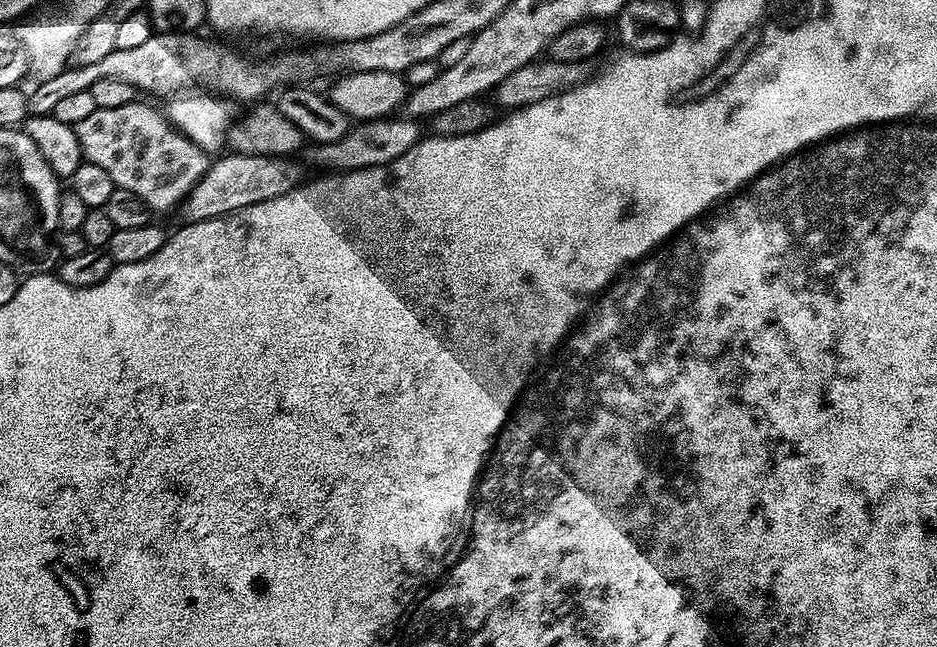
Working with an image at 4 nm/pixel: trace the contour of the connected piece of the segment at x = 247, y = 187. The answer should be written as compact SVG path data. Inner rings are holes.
M241 152L217 155L209 163L204 177L178 205L181 221L184 224L202 222L254 206L258 202L270 202L270 198L282 198L282 194L290 194L290 190L306 180L304 168L298 161L287 156L247 156Z

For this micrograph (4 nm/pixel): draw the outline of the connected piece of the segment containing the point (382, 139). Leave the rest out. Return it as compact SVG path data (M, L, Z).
M393 114L383 116L377 120L361 120L349 127L348 133L338 142L326 142L325 144L312 144L307 149L308 156L317 164L320 170L331 170L336 174L373 168L374 166L386 166L394 162L394 158L402 158L406 150L410 150L422 139L421 125L417 121Z

